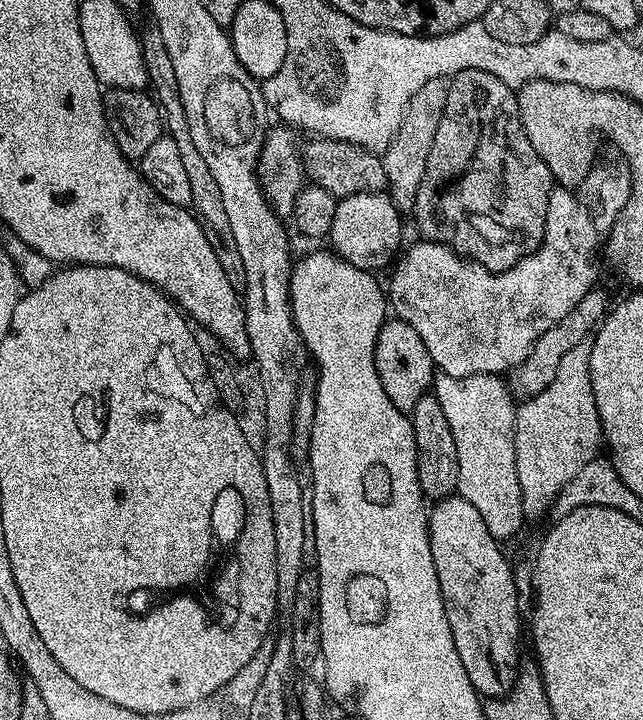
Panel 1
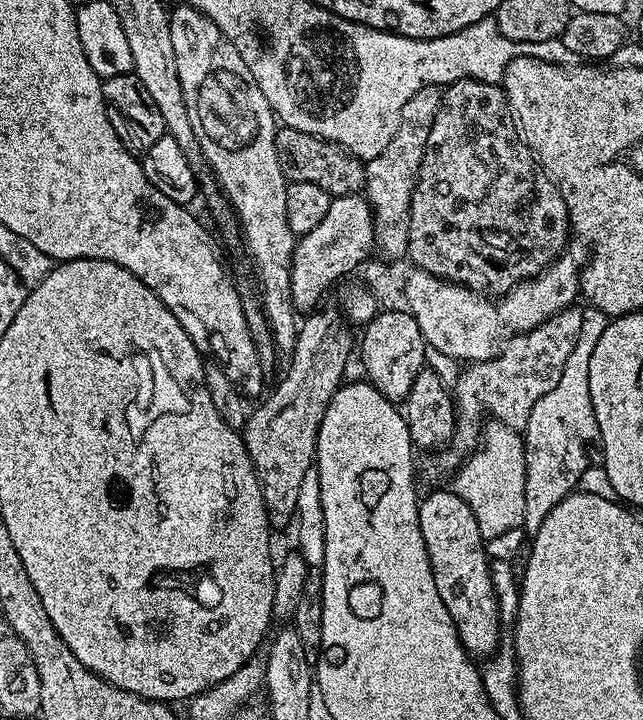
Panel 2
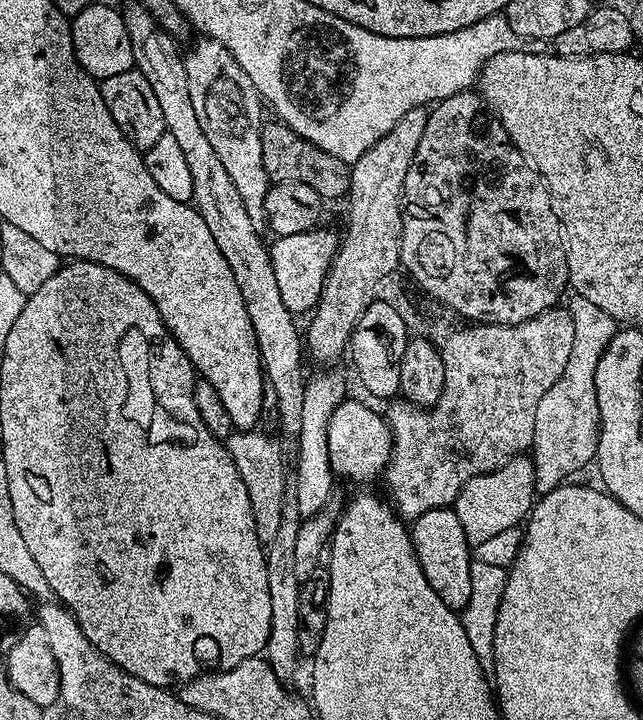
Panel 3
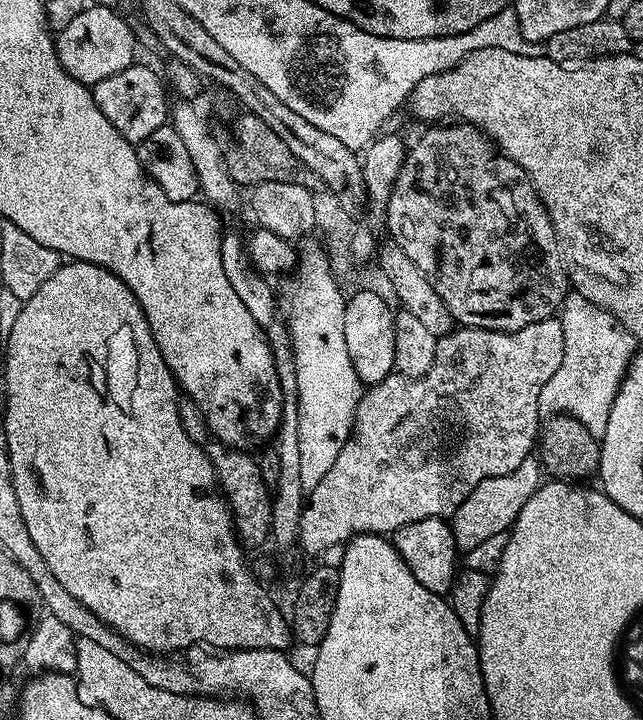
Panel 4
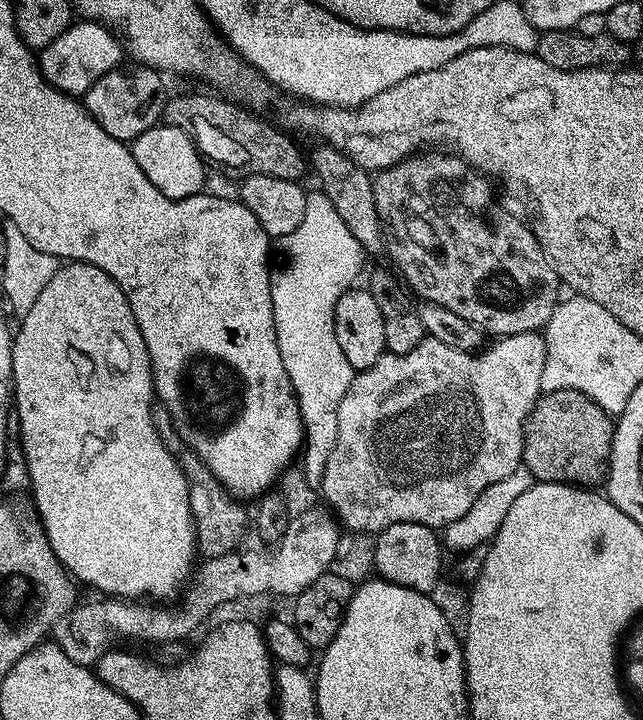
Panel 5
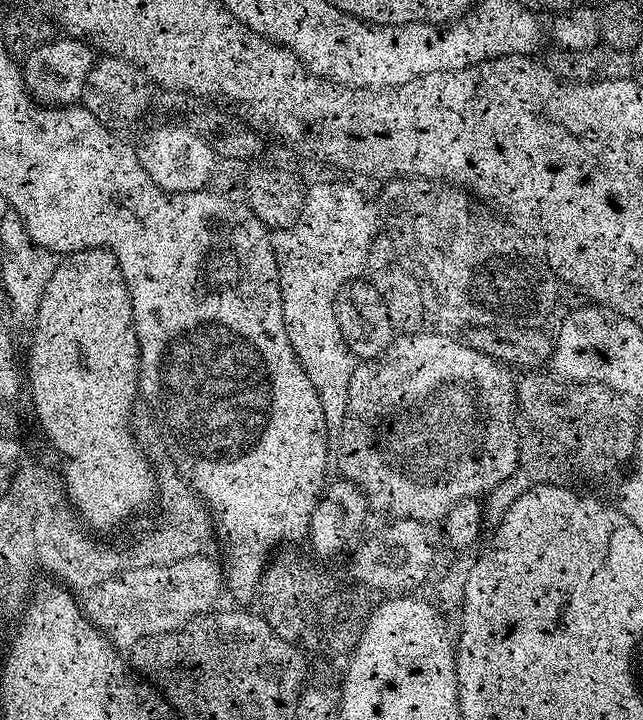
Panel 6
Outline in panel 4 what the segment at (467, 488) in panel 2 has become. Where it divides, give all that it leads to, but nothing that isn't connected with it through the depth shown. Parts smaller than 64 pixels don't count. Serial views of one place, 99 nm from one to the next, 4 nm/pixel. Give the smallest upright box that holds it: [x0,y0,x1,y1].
[450,455,542,553]

